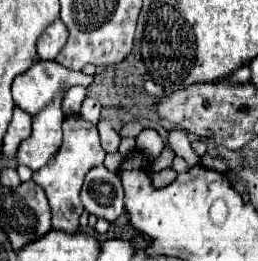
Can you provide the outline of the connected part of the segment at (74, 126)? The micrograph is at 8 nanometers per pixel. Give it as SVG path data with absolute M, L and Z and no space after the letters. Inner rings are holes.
M80 116L66 118L64 124L62 124L62 130L64 130L64 142L62 142L58 154L54 156L56 160L52 160L44 168L36 170L32 180L36 184L40 184L46 192L46 198L50 202L50 212L52 212L52 228L64 230L66 234L76 234L78 228L80 228L78 218L84 210L82 204L80 204L80 188L82 188L84 176L90 168L100 166L104 162L106 152L102 150L98 128L92 126L90 122L82 120Z

